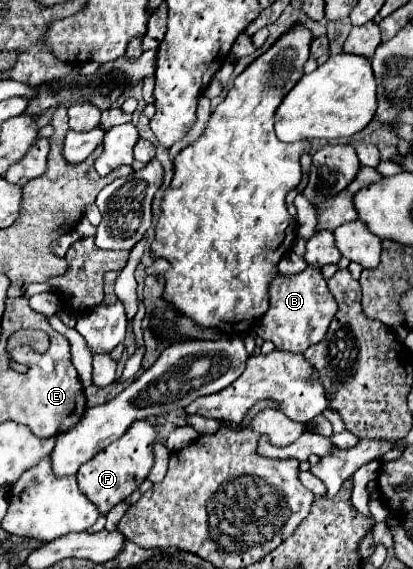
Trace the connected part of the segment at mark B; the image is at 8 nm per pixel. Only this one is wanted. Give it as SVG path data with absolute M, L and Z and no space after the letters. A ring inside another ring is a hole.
M308 266L304 272L294 276L276 276L276 280L270 286L270 308L256 322L254 332L262 340L274 342L276 350L304 352L306 348L318 344L324 338L334 314L336 302L328 292L326 280L322 278L322 270Z

